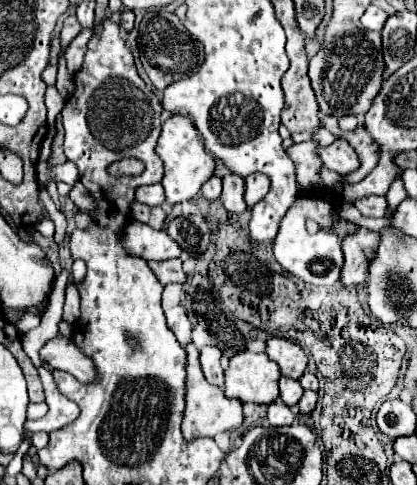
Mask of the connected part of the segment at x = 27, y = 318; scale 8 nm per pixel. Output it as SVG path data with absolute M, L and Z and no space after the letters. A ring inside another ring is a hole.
M28 312L16 324L16 329L20 332L26 332L36 328L40 324L41 316L39 313Z

